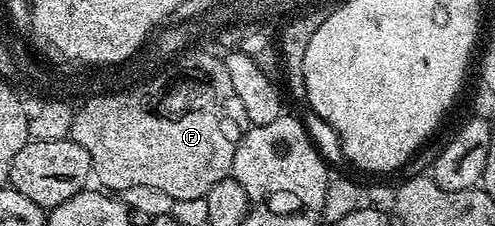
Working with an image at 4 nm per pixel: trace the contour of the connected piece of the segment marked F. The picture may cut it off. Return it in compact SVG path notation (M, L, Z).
M223 61L214 70L192 70L184 76L184 80L176 80L176 84L168 82L164 86L170 86L164 90L164 122L158 122L158 112L156 118L152 118L150 106L146 110L144 102L148 94L158 90L158 86L148 86L144 94L128 94L128 98L102 97L99 101L91 102L87 110L77 113L73 140L89 152L92 174L105 191L121 192L141 185L158 188L159 192L166 193L174 200L198 200L206 197L218 180L231 175L234 152L250 123L238 92L234 92L234 84L230 84L230 74L226 72Z

